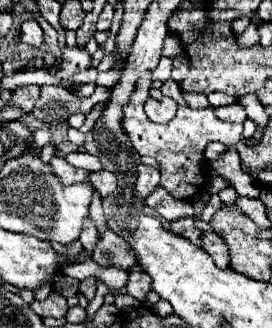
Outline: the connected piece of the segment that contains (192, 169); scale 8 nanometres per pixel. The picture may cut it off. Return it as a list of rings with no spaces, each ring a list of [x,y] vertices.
[[[132,94],[132,100],[124,106],[124,130],[132,138],[132,144],[140,152],[140,156],[150,156],[160,164],[160,186],[164,186],[176,198],[190,200],[198,192],[198,188],[204,186],[208,176],[204,158],[206,144],[218,140],[226,146],[236,146],[238,142],[244,140],[242,124],[222,122],[214,116],[210,108],[192,110],[184,100],[178,104],[178,114],[168,124],[154,124],[144,114],[146,96],[148,94]]]

